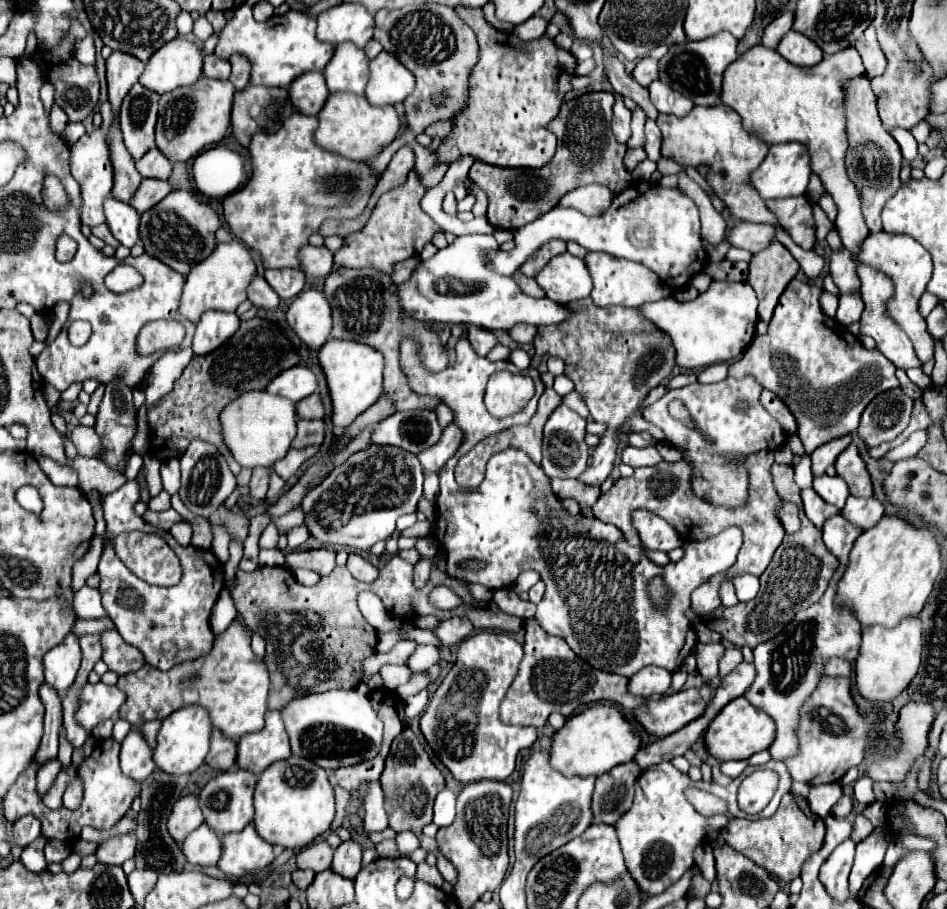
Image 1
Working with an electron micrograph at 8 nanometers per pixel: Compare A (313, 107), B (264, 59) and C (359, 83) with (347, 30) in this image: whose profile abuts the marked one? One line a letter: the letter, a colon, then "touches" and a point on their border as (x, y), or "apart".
A: apart
B: touches (320, 38)
C: touches (351, 42)

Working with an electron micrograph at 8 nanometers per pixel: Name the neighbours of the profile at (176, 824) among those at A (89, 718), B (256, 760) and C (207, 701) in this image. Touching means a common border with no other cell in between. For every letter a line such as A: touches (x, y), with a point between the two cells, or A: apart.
A: apart
B: apart
C: apart

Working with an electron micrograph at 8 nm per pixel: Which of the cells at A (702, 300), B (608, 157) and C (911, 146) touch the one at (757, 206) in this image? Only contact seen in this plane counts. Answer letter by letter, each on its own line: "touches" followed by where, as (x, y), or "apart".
A: apart
B: apart
C: apart

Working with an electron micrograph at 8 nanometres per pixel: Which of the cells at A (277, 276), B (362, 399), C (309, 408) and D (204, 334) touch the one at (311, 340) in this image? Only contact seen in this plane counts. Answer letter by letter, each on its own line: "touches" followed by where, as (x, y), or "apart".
A: touches (298, 294)
B: touches (323, 343)
C: apart
D: apart

